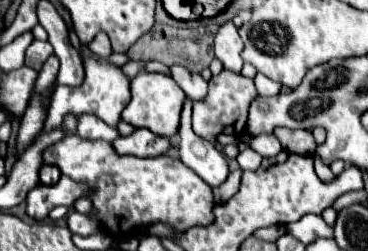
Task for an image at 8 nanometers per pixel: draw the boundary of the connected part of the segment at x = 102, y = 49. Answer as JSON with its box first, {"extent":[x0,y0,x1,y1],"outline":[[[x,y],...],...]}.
{"extent":[87,32,113,58],"outline":[[[99,32],[87,48],[89,48],[95,56],[99,56],[99,58],[109,58],[109,56],[113,54],[113,50],[111,50],[111,40],[109,40],[107,34],[103,34],[103,32]]]}

